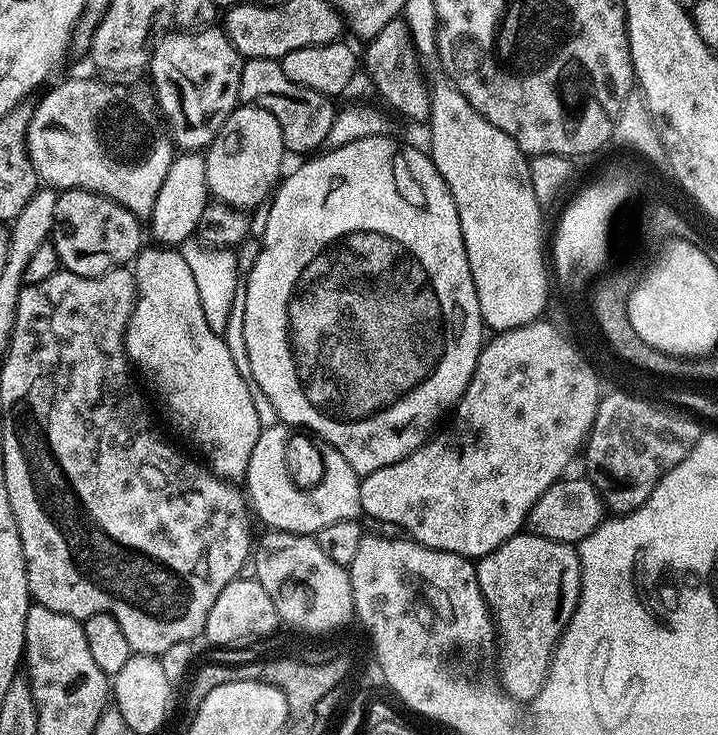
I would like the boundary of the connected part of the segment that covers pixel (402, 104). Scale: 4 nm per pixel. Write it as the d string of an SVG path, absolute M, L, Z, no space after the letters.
M403 18L386 22L376 36L367 41L368 49L362 52L362 68L368 71L376 92L397 112L408 120L431 121L432 94L429 85L420 74L420 62L412 29Z

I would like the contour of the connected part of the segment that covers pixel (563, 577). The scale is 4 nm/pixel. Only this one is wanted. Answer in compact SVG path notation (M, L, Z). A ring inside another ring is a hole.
M524 530L511 536L490 554L479 557L476 575L480 578L480 589L489 607L494 610L500 608L498 626L502 631L502 640L512 647L511 695L520 702L528 699L531 701L544 689L548 669L552 666L552 656L556 653L556 644L580 602L582 570L579 551L571 544L563 544L561 540L551 540L545 536L537 536L531 530Z

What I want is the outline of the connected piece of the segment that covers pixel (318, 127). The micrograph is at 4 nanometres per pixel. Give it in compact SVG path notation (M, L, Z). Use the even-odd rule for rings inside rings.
M270 58L245 59L240 83L240 104L253 104L262 110L270 110L270 114L274 114L282 126L284 147L289 153L312 154L323 149L324 139L326 134L330 134L338 111L337 105L332 105L335 103L329 97L290 82L280 62Z

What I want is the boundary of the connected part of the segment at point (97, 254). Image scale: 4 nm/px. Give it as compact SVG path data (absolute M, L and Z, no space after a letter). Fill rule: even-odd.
M66 188L57 198L50 243L56 247L61 265L67 271L79 276L101 276L111 268L122 268L135 261L146 240L140 224L141 217L111 196L86 188Z

